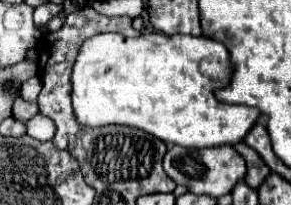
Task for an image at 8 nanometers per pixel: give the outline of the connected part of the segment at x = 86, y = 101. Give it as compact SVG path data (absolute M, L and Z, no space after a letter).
M101 33L95 35L91 39L87 39L77 55L77 61L73 65L71 71L71 103L73 103L73 113L79 125L83 127L105 127L105 125L127 125L127 127L135 127L141 129L161 141L165 141L167 145L181 145L181 147L193 147L193 149L203 149L203 147L217 147L217 145L235 145L239 141L243 141L245 133L249 131L249 125L253 125L253 121L259 119L259 111L253 107L245 107L245 105L227 105L223 101L219 101L213 95L215 87L223 87L225 83L229 83L231 77L231 63L229 63L229 51L225 49L223 43L207 39L207 37L193 37L193 35L165 35L165 33L141 33L139 37L123 37L119 33Z

